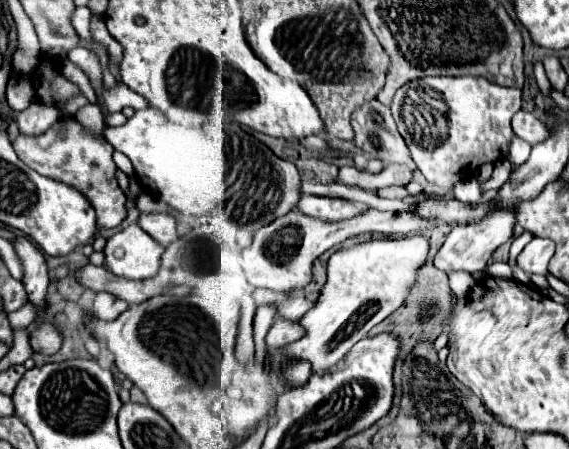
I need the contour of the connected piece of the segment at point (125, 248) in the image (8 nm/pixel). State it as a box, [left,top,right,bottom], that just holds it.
[103,222,163,280]

